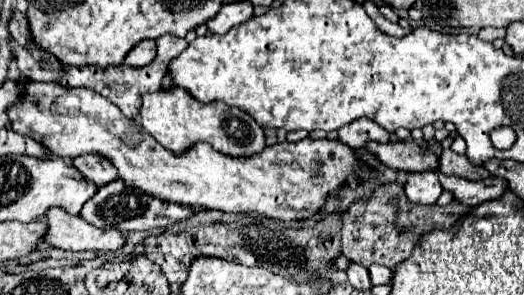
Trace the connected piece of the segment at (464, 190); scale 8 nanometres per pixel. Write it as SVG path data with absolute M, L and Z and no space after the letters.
M439 173L439 181L441 181L441 187L445 191L449 191L455 201L459 201L467 207L477 207L483 201L497 199L507 189L505 179L499 179L499 177L487 177L483 181L469 181L469 179L447 177L447 175Z

